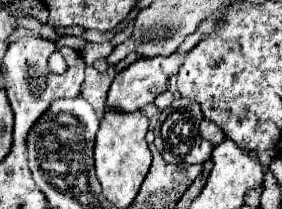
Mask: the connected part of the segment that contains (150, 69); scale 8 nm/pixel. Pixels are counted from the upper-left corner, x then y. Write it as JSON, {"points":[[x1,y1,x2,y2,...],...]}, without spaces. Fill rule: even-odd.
{"points":[[201,23,199,29,197,29,197,33,189,35,189,37,185,39,185,43,183,43,173,55,169,55,169,57,157,55,157,57,153,57,153,59,137,59,135,63,131,63,125,71,121,71,121,73,113,79,111,89,109,89,109,97,107,97,107,107,113,107,113,109,117,109,117,111,131,113,131,111,139,111,139,109,145,107,147,103,155,101,155,97,157,97,159,93,167,91,169,79,171,79,173,75,179,73,179,67,181,67,183,55,185,55,193,45,197,45,199,39,203,39,205,35,209,35,209,33,213,33,213,31,217,31,217,27]]}

